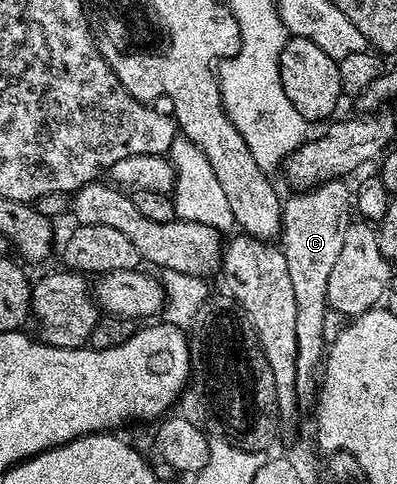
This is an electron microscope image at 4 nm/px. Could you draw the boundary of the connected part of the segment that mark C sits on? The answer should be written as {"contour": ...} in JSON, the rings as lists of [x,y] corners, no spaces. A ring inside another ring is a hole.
{"contour":[[[335,179],[315,189],[295,192],[295,197],[285,198],[282,207],[280,248],[288,263],[292,292],[296,295],[296,391],[302,403],[315,400],[320,370],[328,352],[328,279],[344,244],[345,231],[352,222],[352,189],[346,183]]]}

